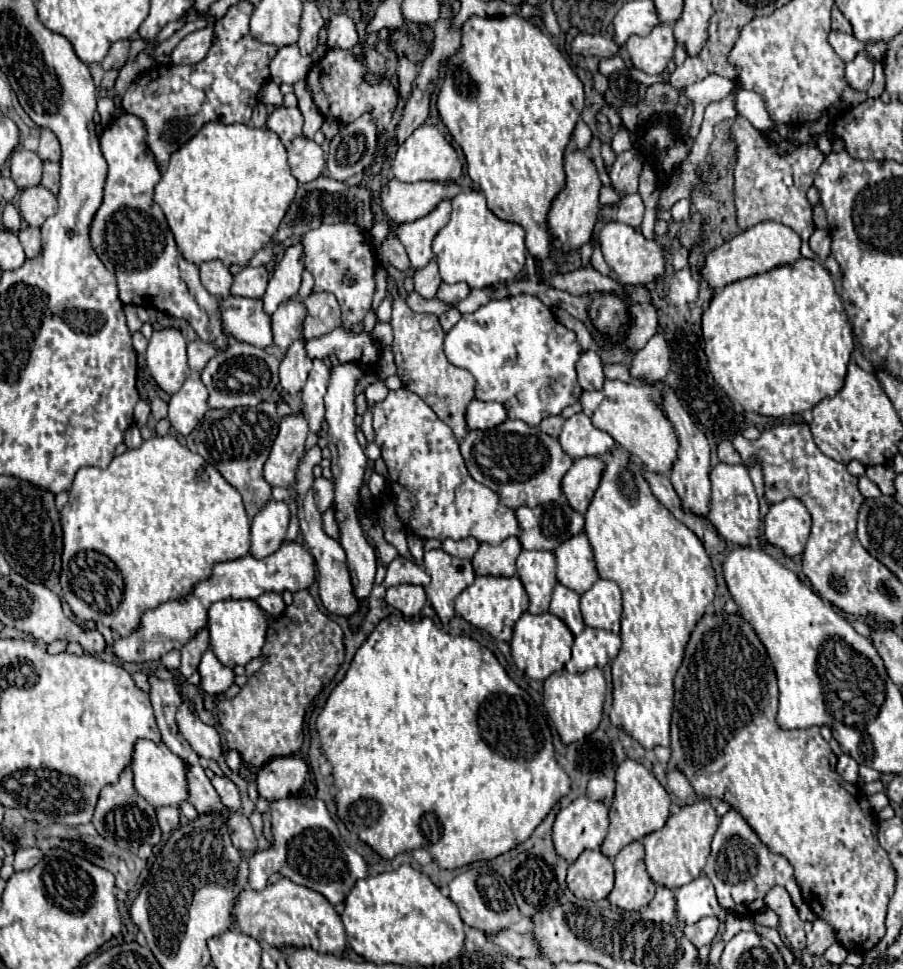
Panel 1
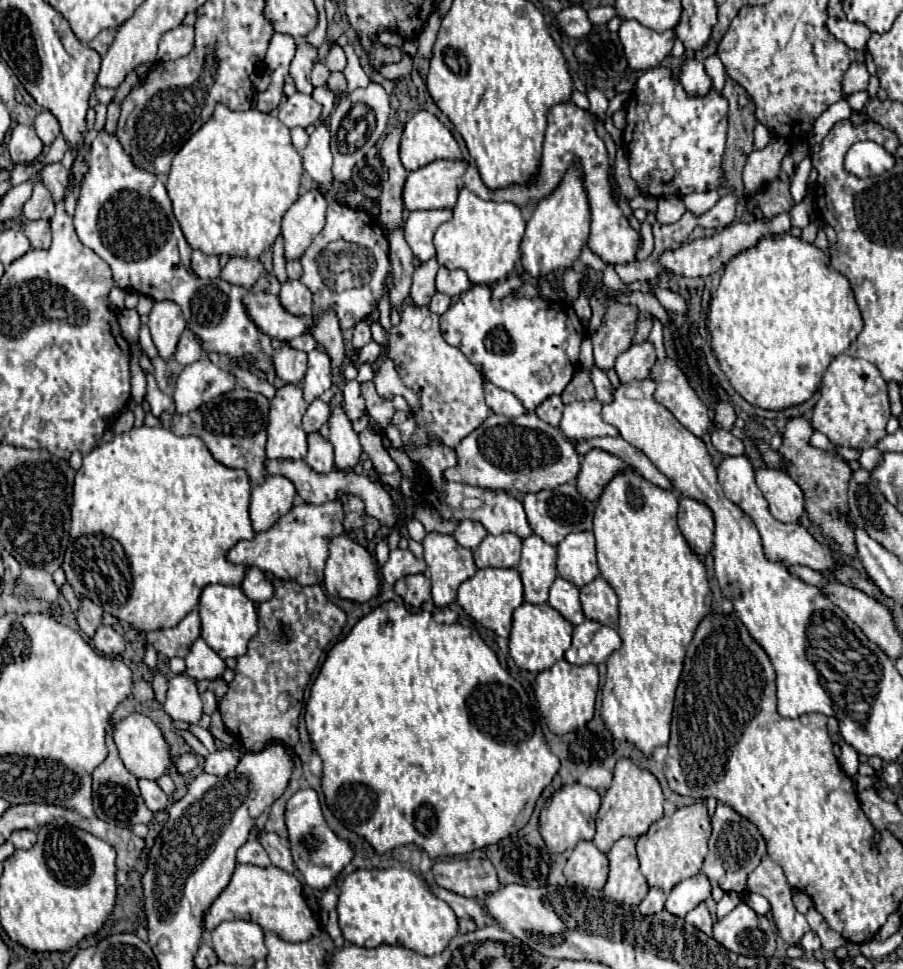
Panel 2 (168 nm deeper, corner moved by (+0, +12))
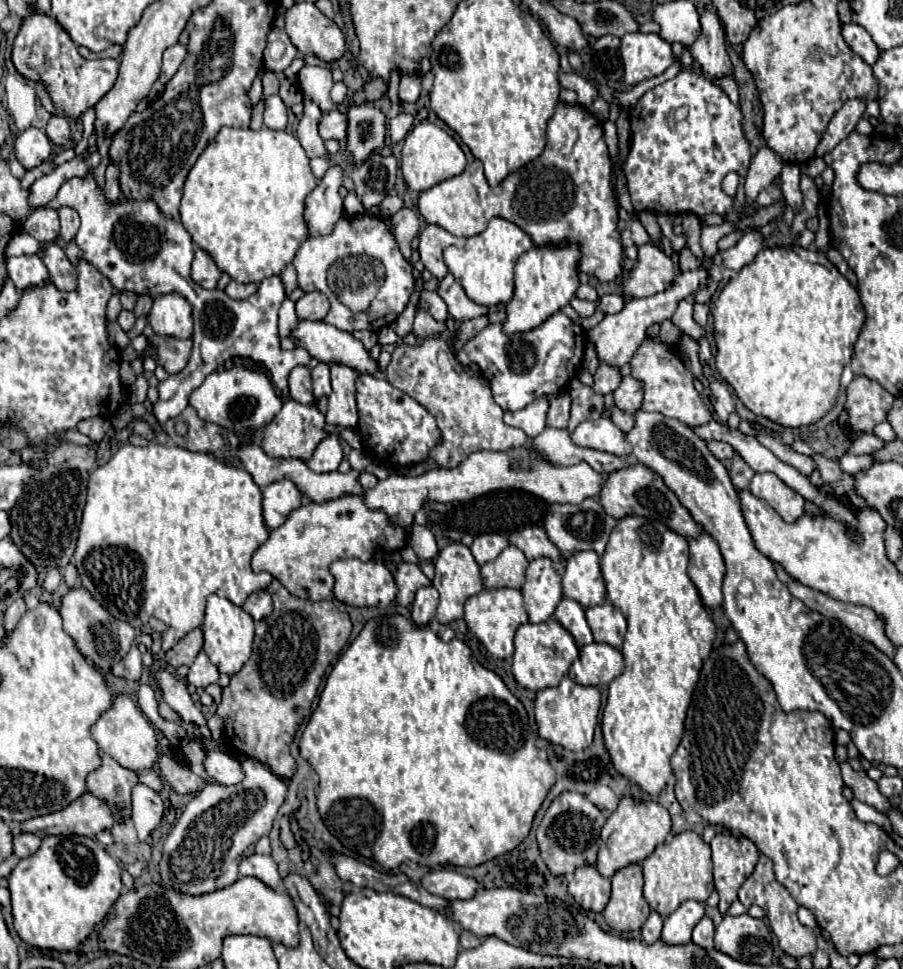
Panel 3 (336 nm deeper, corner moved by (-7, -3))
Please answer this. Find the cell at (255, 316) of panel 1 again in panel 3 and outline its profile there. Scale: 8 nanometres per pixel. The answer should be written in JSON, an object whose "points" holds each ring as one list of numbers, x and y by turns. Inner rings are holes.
{"points":[[299,322,299,326,291,332,291,336,297,340,297,346,305,348,313,358,317,358,319,362,325,364,343,364,349,366,351,370,359,372,359,374,377,374,379,372,379,364,377,360,371,358,369,350,363,346,361,340,357,340,353,334,337,330,335,326,327,324,327,322]]}

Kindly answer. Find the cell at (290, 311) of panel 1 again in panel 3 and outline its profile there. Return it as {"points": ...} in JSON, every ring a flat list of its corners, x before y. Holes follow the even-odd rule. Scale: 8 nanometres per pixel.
{"points":[[307,292,297,302,297,316,299,320,323,320,329,308,329,300,323,292]]}

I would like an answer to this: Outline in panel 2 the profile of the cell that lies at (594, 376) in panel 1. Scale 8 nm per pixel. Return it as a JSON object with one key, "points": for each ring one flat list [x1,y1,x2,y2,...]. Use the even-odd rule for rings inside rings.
{"points":[[594,365,588,373,590,373,590,379,592,379,594,387,596,387,596,399,598,399,600,403,610,401,610,389,612,389,612,385,610,385,610,379,608,379,606,371,604,371,604,369,598,369,598,367]]}

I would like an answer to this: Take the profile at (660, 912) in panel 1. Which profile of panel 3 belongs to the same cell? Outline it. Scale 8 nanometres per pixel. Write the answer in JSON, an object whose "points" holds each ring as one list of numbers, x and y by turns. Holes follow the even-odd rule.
{"points":[[651,912,651,916,647,918,647,922,641,928,641,936,645,944,655,944,661,938,661,928,663,928,663,916,659,916,657,912]]}

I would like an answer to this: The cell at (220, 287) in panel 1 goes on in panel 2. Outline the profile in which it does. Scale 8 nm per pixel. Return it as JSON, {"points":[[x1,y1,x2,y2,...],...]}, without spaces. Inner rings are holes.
{"points":[[194,251,192,253,194,257,194,273,202,279,212,279,212,277,220,277,220,261,216,255,204,255,202,251]]}

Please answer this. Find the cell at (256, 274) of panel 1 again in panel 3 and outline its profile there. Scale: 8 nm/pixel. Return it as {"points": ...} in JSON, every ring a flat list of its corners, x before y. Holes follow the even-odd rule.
{"points":[[231,280,231,282,227,284,227,288,225,288,225,294,227,294,229,298,235,298,235,300,243,300,243,298,251,296,253,292,257,292,257,286,255,286,255,284,239,284,239,282,235,282,235,280]]}

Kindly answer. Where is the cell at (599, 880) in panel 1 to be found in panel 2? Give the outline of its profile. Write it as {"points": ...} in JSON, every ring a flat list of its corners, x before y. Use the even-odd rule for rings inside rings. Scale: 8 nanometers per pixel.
{"points":[[580,841,568,857,564,875,574,885,602,889,608,877,608,857,590,841]]}

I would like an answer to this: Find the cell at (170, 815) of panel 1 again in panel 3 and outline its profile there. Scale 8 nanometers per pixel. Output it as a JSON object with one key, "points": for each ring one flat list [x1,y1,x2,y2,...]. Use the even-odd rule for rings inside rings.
{"points":[[141,782,135,784,135,788,131,792,131,800,133,800,131,818,135,822,139,842,145,842,145,838,159,826,165,806,163,806,163,800,159,798,159,794]]}

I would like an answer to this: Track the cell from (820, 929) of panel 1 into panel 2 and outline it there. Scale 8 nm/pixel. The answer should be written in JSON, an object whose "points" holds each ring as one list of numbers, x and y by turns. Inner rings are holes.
{"points":[[808,931,802,941,800,941,800,947,806,951,806,953,812,953,812,951,818,951,820,949,820,939,814,931]]}

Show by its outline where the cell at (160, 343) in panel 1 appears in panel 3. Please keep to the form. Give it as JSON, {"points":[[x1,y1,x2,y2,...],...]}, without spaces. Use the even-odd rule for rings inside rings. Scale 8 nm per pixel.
{"points":[[177,292,155,296,153,308,147,318,149,318,155,334,191,338,191,332,193,332,191,306]]}

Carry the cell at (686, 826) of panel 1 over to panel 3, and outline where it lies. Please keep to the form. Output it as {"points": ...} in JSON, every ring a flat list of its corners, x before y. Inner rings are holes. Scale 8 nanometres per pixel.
{"points":[[695,832,677,834,669,842,657,846,655,852,641,862,641,868,645,878,643,896,651,906,651,910,659,912,663,918,667,918,687,900,697,900,705,904,709,894,715,890,711,848]]}

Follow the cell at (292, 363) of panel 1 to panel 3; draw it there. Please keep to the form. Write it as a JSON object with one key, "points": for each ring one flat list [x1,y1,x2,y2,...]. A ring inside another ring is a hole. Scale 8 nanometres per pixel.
{"points":[[297,366,289,374,289,390,291,398,299,404,313,404,313,388,311,388,311,372,307,366]]}

